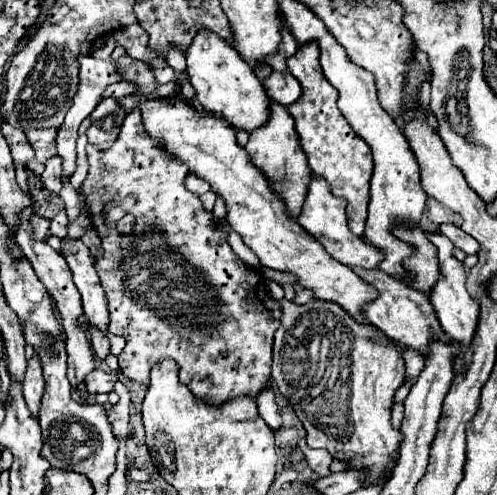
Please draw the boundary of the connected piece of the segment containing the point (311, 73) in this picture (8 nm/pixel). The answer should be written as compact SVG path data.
M310 41L298 47L298 51L286 59L288 71L300 81L302 95L288 107L288 113L294 117L294 129L298 133L300 145L308 157L310 169L314 175L330 183L330 191L348 201L348 225L356 235L364 233L364 221L368 213L370 199L370 179L372 179L372 155L366 141L354 135L352 127L338 111L338 91L328 83L320 67L318 43Z

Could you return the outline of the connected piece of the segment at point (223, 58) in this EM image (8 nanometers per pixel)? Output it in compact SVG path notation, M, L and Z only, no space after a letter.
M200 31L194 37L190 51L186 51L186 61L186 75L196 91L196 101L206 113L218 115L230 127L248 133L262 127L270 119L270 101L260 79L254 75L252 67L244 63L238 51L234 51L228 43L222 43L218 35L210 31Z

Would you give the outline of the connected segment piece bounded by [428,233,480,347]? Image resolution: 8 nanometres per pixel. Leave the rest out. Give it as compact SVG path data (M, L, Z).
M434 233L434 235L428 235L428 239L432 239L432 243L438 247L438 259L440 259L440 279L434 287L434 291L430 291L428 299L440 319L440 325L442 329L452 337L456 339L462 347L468 347L468 343L474 339L474 333L476 333L476 327L478 327L478 315L480 315L480 305L468 295L466 291L466 269L462 265L462 261L458 261L454 255L452 255L452 249L454 245L440 233Z

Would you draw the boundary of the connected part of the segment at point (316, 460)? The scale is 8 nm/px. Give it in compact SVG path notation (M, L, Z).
M304 447L304 457L308 461L308 467L318 473L320 477L326 477L330 473L328 465L332 463L332 455L326 449L308 449Z

